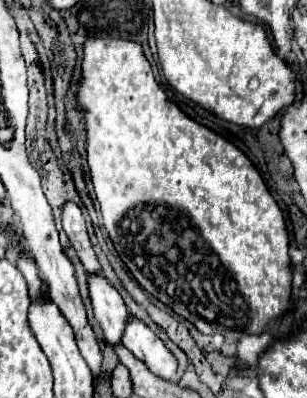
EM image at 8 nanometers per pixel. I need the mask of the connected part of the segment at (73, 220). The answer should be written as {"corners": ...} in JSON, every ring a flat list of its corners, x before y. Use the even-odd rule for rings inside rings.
{"corners":[[66,203,64,211,62,211,62,225,64,231,72,243,72,247,76,249,78,257,84,263,84,269,88,275,98,275,100,273,100,263,96,259,96,253,92,251,92,243,88,239,86,233,86,223,84,223,84,215,78,209,76,203]]}

